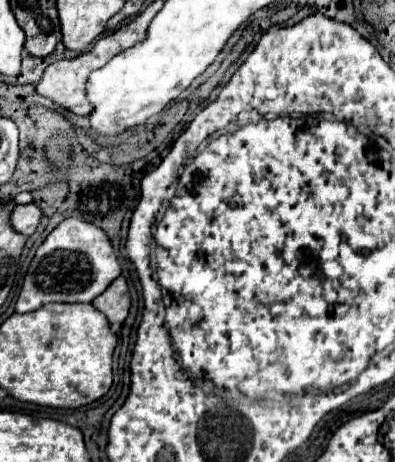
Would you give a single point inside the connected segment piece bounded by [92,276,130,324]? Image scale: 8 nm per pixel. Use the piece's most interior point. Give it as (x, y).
(115, 303)

